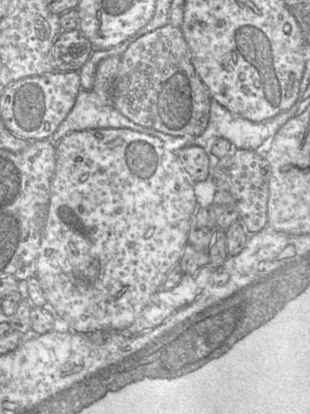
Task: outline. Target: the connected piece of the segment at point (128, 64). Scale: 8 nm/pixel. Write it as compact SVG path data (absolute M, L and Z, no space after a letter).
M169 23L128 46L110 92L110 104L129 120L173 136L201 135L208 124L211 99L191 63L181 27Z

